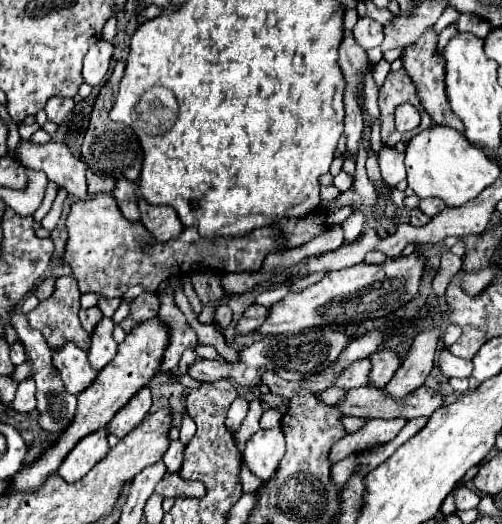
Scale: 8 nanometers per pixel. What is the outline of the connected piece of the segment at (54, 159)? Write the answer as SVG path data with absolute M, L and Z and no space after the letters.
M20 141L16 155L24 167L44 171L50 181L64 187L76 201L90 197L84 175L86 165L76 159L64 143L34 145L30 141Z

